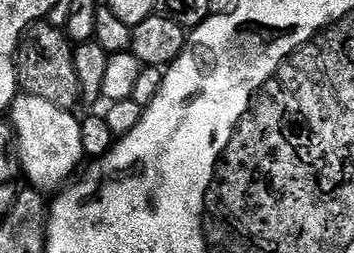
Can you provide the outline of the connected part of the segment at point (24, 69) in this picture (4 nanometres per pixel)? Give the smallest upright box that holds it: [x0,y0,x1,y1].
[17,23,81,110]

